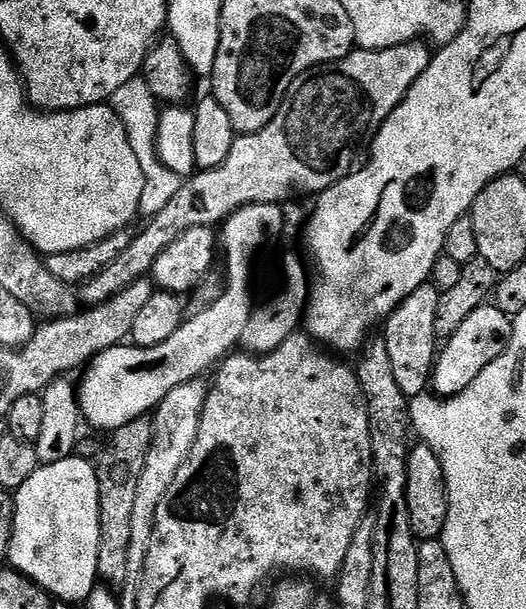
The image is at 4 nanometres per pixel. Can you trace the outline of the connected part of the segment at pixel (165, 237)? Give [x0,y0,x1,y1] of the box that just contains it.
[79,40,434,305]

